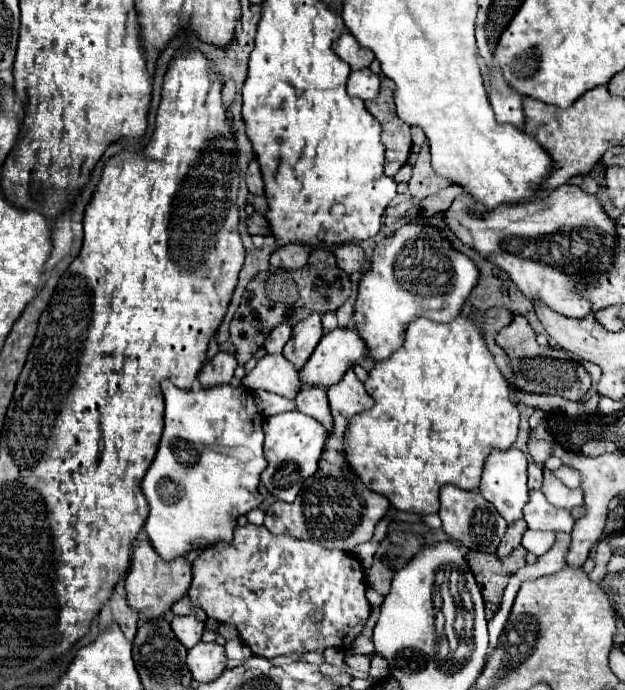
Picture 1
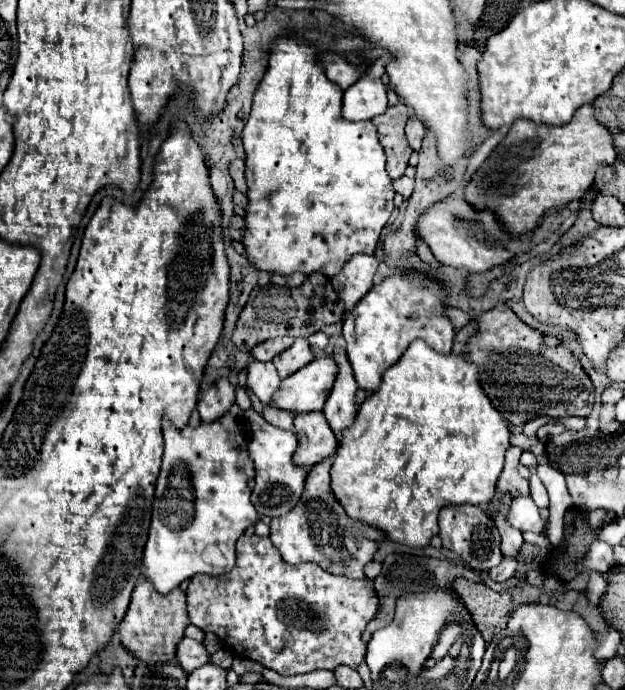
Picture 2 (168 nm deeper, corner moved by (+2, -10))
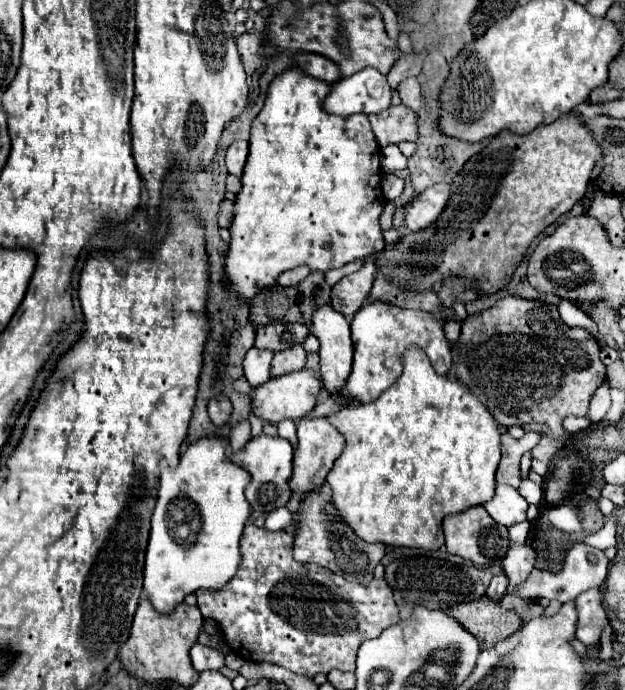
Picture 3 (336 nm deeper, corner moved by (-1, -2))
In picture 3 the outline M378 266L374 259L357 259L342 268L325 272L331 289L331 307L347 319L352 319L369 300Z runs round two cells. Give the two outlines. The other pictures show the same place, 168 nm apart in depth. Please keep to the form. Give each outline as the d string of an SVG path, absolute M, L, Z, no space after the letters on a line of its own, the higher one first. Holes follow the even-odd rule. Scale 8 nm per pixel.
M366 257L356 272L344 276L331 289L331 307L347 319L352 319L369 300L378 266Z
M357 259L354 262L343 266L342 268L328 270L325 272L325 281L327 284L329 284L329 286L333 287L333 285L337 284L337 282L340 282L344 276L347 276L352 272L356 272L356 270L362 266L363 262L364 259Z

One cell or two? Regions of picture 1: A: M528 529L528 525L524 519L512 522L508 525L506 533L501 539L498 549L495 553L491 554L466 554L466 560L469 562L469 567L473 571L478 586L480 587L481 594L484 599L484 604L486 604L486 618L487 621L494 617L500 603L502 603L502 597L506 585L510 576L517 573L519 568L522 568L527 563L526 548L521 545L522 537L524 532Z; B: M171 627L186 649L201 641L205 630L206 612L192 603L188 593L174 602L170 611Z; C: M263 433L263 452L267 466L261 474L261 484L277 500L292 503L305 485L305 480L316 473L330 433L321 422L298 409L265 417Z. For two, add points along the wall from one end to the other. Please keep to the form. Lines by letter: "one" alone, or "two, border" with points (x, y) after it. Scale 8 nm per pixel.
A: two, border (520, 545), (518, 544), (506, 554), (495, 552)
B: two, border (170, 616), (173, 614), (190, 614), (203, 622)
C: one

